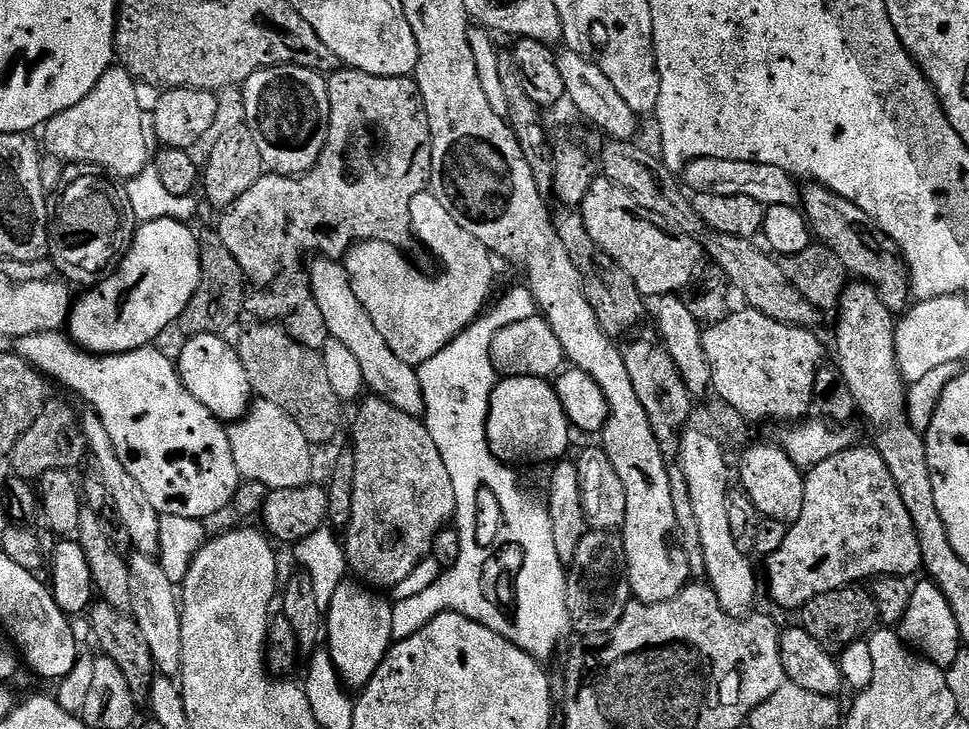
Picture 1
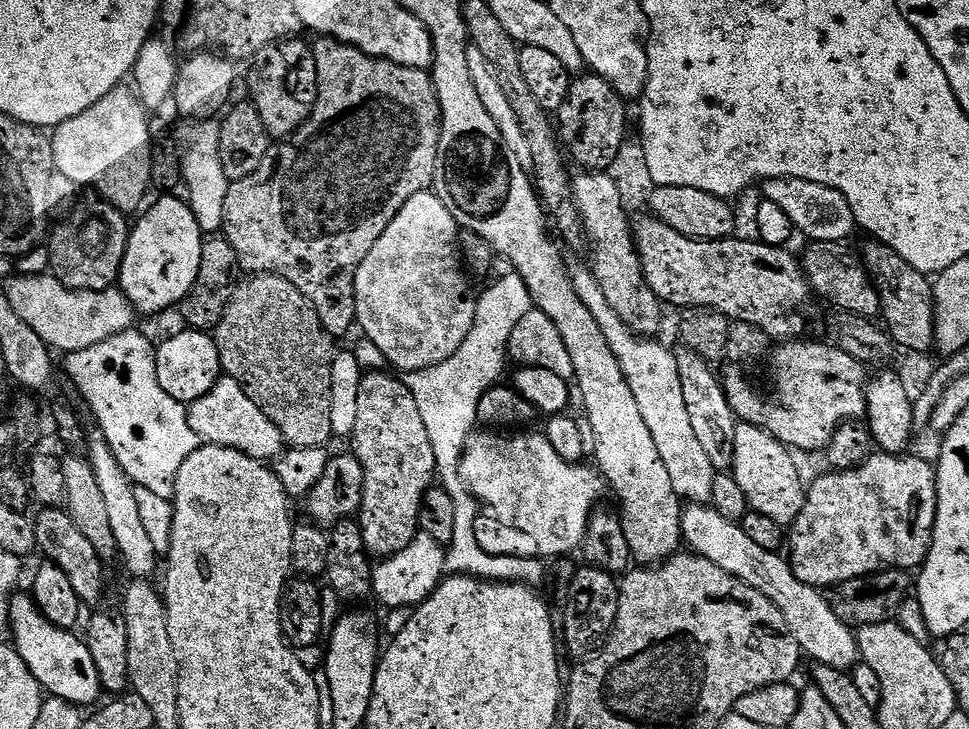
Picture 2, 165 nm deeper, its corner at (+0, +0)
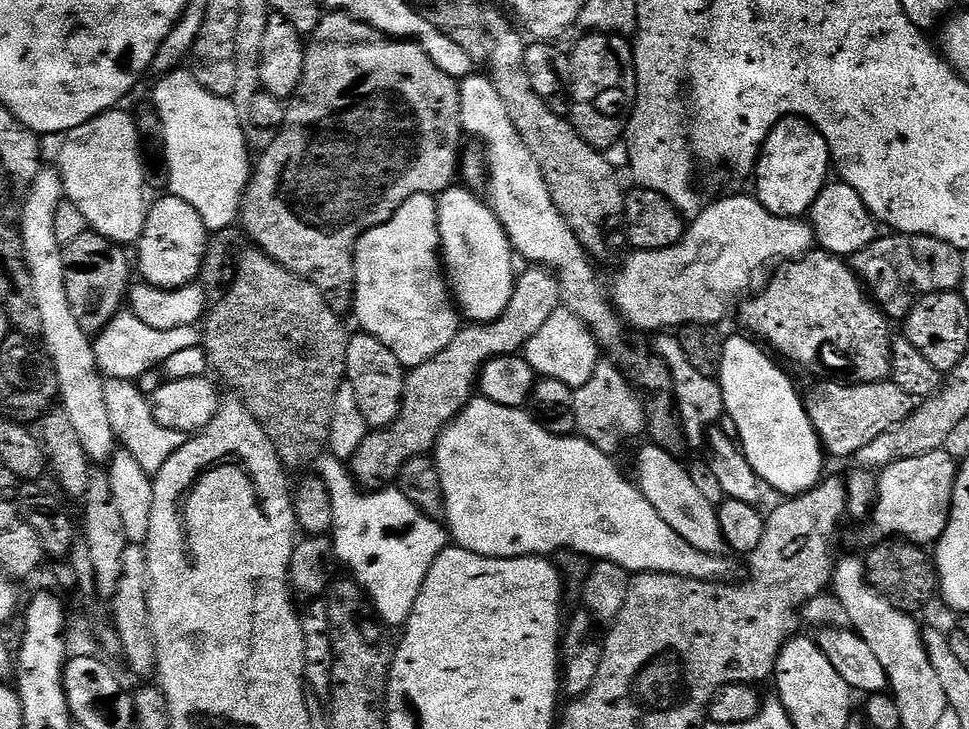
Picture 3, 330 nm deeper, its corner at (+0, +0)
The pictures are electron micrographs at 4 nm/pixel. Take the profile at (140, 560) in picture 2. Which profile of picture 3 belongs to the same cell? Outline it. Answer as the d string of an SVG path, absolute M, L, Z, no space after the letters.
M41 167L28 187L22 211L19 213L18 231L24 243L26 262L30 266L30 278L34 278L34 298L38 298L38 311L42 317L42 347L47 352L58 374L62 410L70 417L88 459L93 465L104 466L118 450L114 426L110 426L110 410L106 410L106 379L95 360L93 337L74 319L74 310L66 294L64 273L64 248L54 234L54 214L65 200L64 184L55 167Z

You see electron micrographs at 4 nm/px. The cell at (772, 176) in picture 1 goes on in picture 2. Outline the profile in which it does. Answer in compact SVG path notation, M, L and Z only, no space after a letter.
M790 178L768 179L760 186L761 197L774 203L788 218L790 218L793 229L800 231L809 241L847 241L848 236L856 230L856 219L850 204L844 195L839 194L833 187L822 186L821 183L808 182L805 179Z

